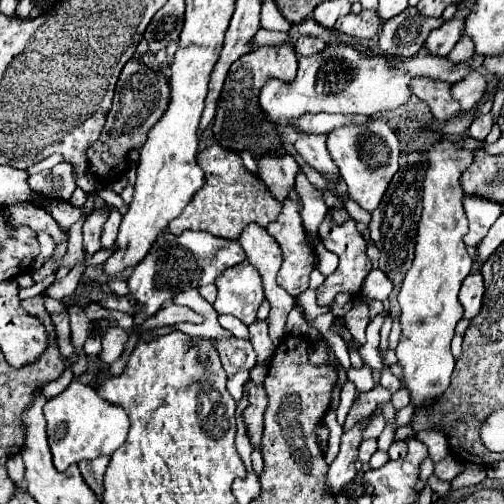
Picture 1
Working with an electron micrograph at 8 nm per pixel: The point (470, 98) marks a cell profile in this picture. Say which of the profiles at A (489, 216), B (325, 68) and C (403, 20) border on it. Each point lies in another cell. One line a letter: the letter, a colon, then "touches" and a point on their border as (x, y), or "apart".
A: apart
B: touches (461, 80)
C: apart

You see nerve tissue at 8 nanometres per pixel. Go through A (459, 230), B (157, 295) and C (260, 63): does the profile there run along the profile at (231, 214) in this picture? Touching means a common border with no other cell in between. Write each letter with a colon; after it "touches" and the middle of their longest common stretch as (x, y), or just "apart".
A: apart
B: touches (203, 231)
C: touches (228, 149)

